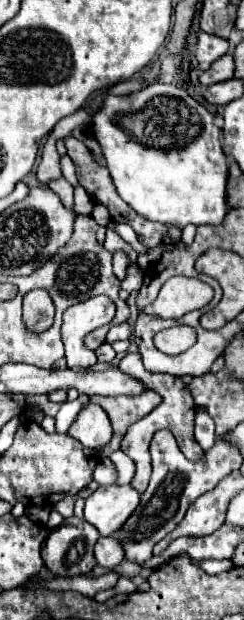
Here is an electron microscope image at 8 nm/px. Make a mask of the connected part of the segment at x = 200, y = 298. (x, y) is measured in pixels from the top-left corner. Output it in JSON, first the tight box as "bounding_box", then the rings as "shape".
{"bounding_box":[148,277,212,319],"shape":[[[174,277],[162,286],[158,299],[148,309],[154,315],[162,315],[164,319],[178,319],[188,311],[204,307],[212,299],[212,287],[202,283],[200,279]]]}

